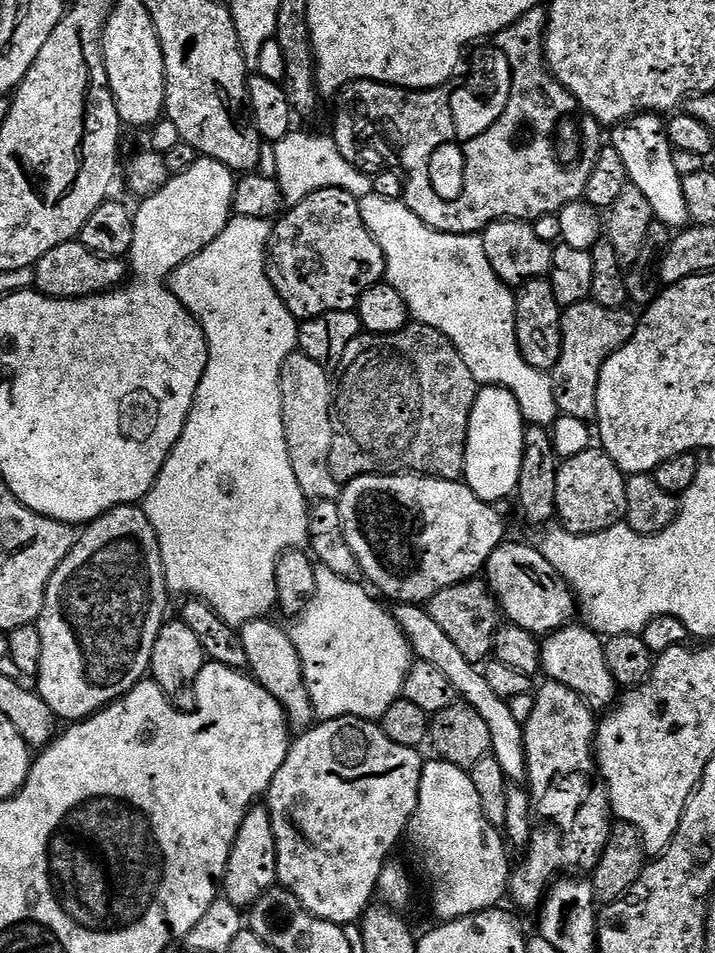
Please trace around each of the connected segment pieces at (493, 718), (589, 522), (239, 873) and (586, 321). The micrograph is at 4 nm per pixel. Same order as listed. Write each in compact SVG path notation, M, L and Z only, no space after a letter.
M397 603L394 615L412 646L415 659L438 666L438 670L442 670L442 674L450 681L450 686L454 686L457 697L474 710L478 710L478 714L482 714L486 727L490 729L492 743L490 754L496 759L498 766L502 766L502 774L506 774L509 782L527 781L528 751L524 741L524 725L514 719L514 714L510 714L508 701L494 694L494 689L490 686L490 682L486 682L483 671L458 651L458 645L441 630L438 622L434 622L434 618L430 618L424 604Z
M589 446L585 452L567 457L557 467L558 494L556 516L570 534L589 536L621 523L626 514L626 486L624 471L599 447Z
M264 806L249 808L242 826L238 830L238 838L230 850L228 868L222 881L222 896L239 910L251 909L258 903L262 894L277 887L276 879L276 843L274 842L274 826L272 813Z
M595 302L575 304L563 309L562 354L550 373L554 386L554 398L561 413L570 418L589 422L596 419L598 402L598 378L602 366L634 334L638 320L628 313L627 307L607 308Z

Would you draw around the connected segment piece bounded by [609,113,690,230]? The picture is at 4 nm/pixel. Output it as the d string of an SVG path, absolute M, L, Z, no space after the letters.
M637 113L628 117L611 129L610 146L622 157L626 165L628 183L638 186L650 202L650 210L657 221L669 224L672 230L683 230L689 227L686 197L682 194L682 182L673 162L673 147L669 142L667 123L657 113Z

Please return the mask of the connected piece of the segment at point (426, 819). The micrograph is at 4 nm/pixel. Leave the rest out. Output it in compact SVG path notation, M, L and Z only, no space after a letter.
M439 758L429 759L425 763L420 779L418 806L408 826L406 844L412 847L412 856L428 883L432 912L437 916L437 921L447 922L475 912L486 912L495 909L503 896L505 899L510 879L509 849L501 829L495 828L484 816L478 790L474 790L472 777L465 769Z

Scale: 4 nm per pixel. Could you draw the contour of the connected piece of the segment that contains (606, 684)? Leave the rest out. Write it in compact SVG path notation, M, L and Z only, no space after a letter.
M573 622L543 637L540 662L543 675L548 675L545 677L551 683L574 690L588 703L589 708L608 710L615 705L618 699L618 685L610 674L610 666L606 666L604 640L591 628Z

